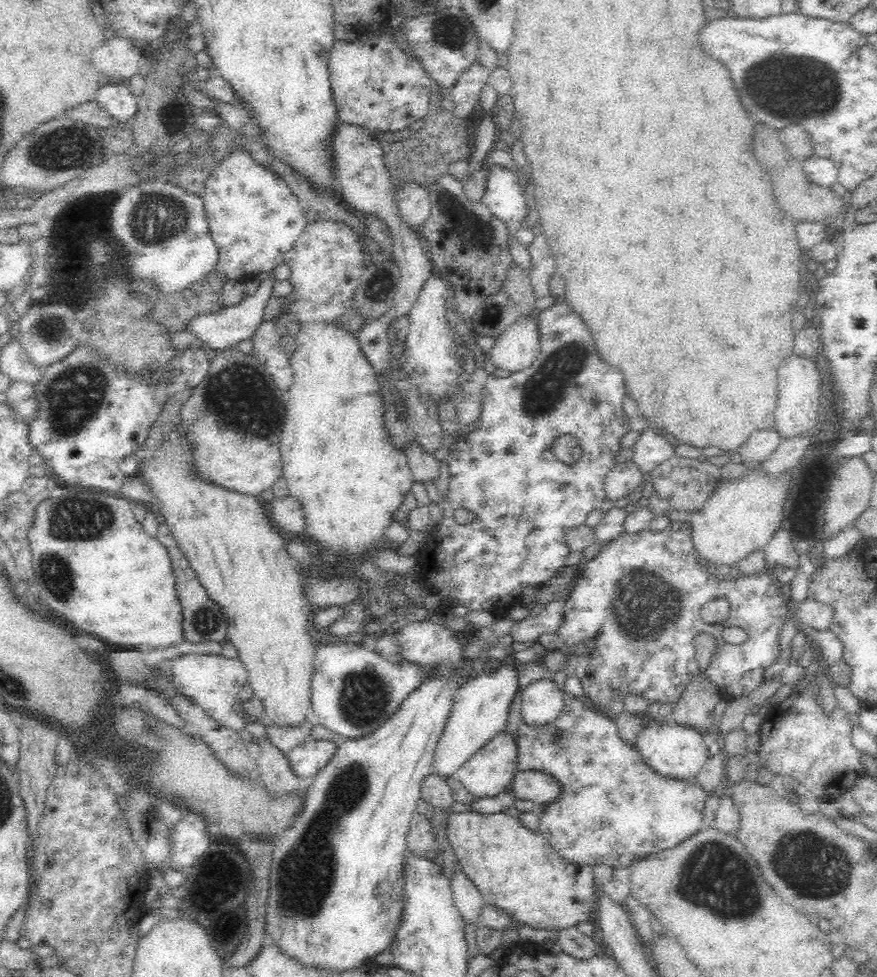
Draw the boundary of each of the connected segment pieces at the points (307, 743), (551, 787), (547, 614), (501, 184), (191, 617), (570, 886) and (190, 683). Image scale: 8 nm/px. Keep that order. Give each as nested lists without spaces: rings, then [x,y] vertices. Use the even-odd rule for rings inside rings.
[[[312,737],[296,744],[288,752],[294,772],[303,778],[313,778],[334,756],[338,744]]]
[[[518,771],[509,790],[518,798],[532,800],[537,808],[552,806],[562,796],[561,782],[544,771]]]
[[[563,599],[549,603],[527,620],[512,622],[510,634],[516,642],[535,642],[537,637],[546,633],[556,633],[564,623],[565,603]]]
[[[489,165],[484,194],[481,202],[488,210],[500,220],[508,223],[511,234],[522,226],[522,220],[526,218],[526,202],[524,193],[528,190],[520,185],[515,173],[506,167]]]
[[[158,517],[157,539],[168,549],[172,559],[173,569],[176,575],[176,590],[181,600],[184,611],[185,638],[188,642],[206,642],[215,640],[222,642],[227,640],[228,629],[230,629],[229,618],[225,610],[213,599],[210,598],[206,587],[199,580],[196,571],[192,568],[189,558],[182,552],[175,538],[169,533],[167,524]]]
[[[452,812],[449,815],[448,837],[450,837],[457,862],[478,887],[483,902],[498,906],[505,910],[512,920],[536,929],[558,930],[590,921],[592,912],[598,906],[596,904],[600,894],[598,886],[594,883],[593,865],[576,864],[562,859],[548,843],[540,828],[538,830],[526,828],[519,818],[503,812],[494,812],[494,814]]]
[[[182,654],[170,660],[162,660],[158,665],[164,669],[180,692],[191,696],[198,706],[205,708],[212,715],[212,718],[228,728],[244,728],[247,719],[238,711],[238,692],[249,682],[249,670],[239,656],[228,658],[221,654]]]

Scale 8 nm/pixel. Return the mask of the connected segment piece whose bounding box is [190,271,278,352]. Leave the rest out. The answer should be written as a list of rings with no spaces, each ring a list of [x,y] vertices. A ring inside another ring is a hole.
[[[271,272],[270,277],[260,283],[259,289],[252,295],[244,297],[235,307],[226,307],[222,313],[198,315],[192,320],[190,332],[195,334],[206,345],[209,351],[215,352],[229,347],[237,346],[240,342],[253,339],[259,326],[264,323],[264,308],[273,296],[276,275]]]

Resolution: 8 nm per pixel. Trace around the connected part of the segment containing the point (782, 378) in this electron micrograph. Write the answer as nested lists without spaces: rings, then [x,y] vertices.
[[[790,354],[782,364],[778,366],[778,406],[776,406],[776,426],[781,434],[792,434],[806,428],[812,428],[816,424],[816,410],[818,410],[818,398],[820,398],[820,382],[818,382],[818,370],[822,367],[819,359],[806,354]]]

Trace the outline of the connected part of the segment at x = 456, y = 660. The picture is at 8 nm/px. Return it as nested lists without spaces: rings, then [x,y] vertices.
[[[439,619],[430,620],[430,622],[412,622],[405,629],[396,632],[396,635],[399,638],[403,660],[429,664],[439,668],[444,675],[454,674],[456,669],[462,666],[464,647],[470,640],[466,633],[453,633],[443,627]]]

